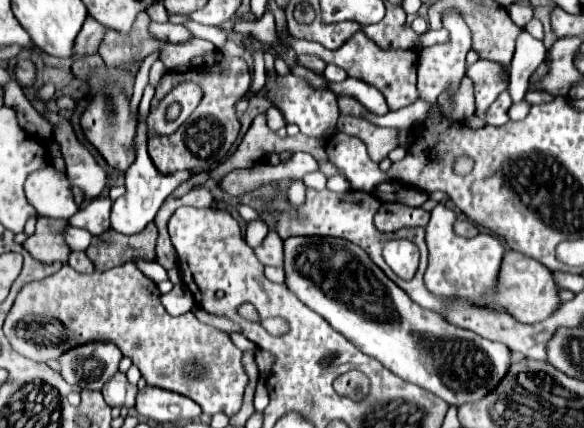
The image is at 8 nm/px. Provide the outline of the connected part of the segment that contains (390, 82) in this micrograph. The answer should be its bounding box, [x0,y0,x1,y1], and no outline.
[290,33,418,111]

